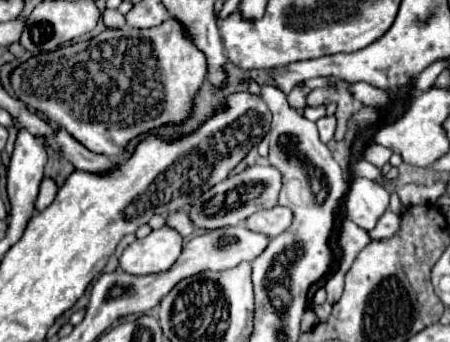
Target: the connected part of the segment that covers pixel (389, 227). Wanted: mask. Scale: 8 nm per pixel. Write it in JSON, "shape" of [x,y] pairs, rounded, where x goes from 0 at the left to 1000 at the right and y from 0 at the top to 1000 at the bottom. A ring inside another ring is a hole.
{"shape":[[[858,611],[858,623],[840,640],[836,664],[818,675],[818,687],[827,699],[862,699],[862,693],[871,693],[880,681],[884,664],[889,664],[889,629],[880,629],[867,611]]]}

